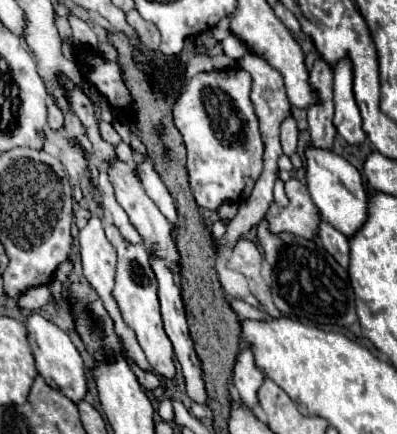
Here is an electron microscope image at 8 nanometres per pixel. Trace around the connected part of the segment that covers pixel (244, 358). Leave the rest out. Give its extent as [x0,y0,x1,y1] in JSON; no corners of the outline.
[233,348,265,408]

